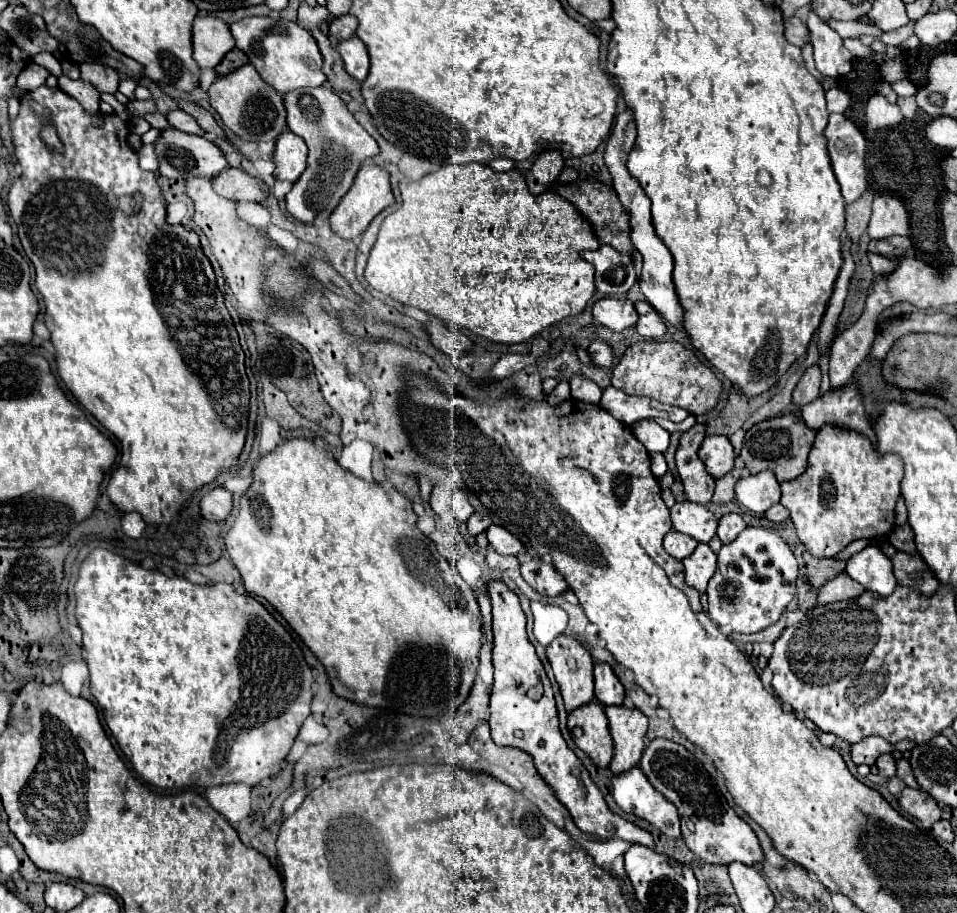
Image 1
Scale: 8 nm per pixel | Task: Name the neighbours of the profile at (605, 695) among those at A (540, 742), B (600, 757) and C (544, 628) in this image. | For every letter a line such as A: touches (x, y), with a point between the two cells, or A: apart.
A: apart
B: touches (600, 702)
C: apart

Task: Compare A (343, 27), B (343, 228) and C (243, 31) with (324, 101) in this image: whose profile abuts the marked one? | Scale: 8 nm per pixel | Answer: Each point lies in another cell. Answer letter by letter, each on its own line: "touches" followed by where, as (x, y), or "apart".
A: apart
B: touches (348, 188)
C: touches (301, 87)

